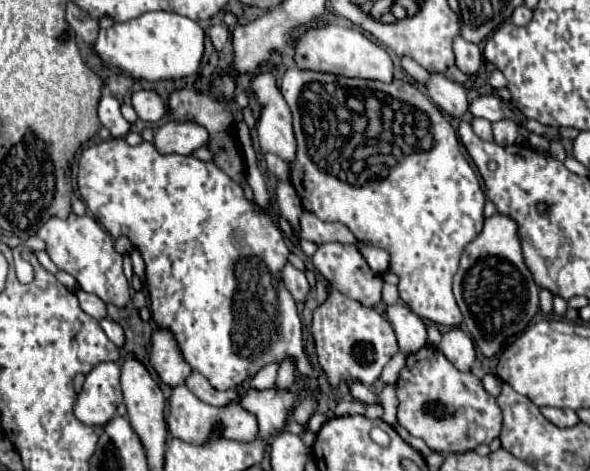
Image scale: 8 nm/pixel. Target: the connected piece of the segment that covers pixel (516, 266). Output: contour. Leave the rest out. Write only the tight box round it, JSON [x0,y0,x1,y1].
[453,212,539,356]

